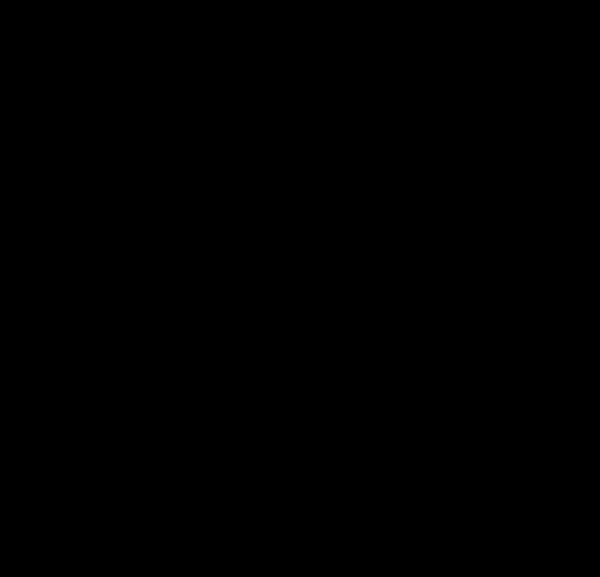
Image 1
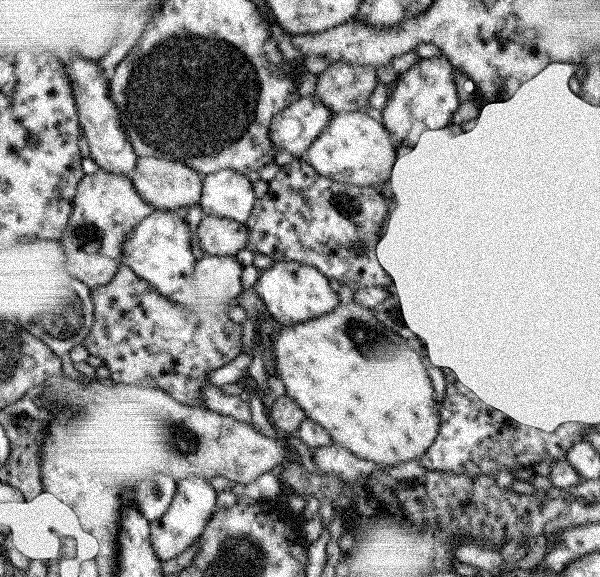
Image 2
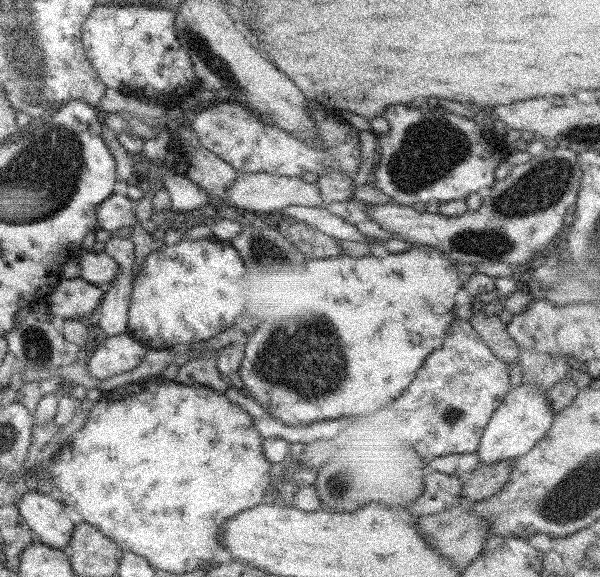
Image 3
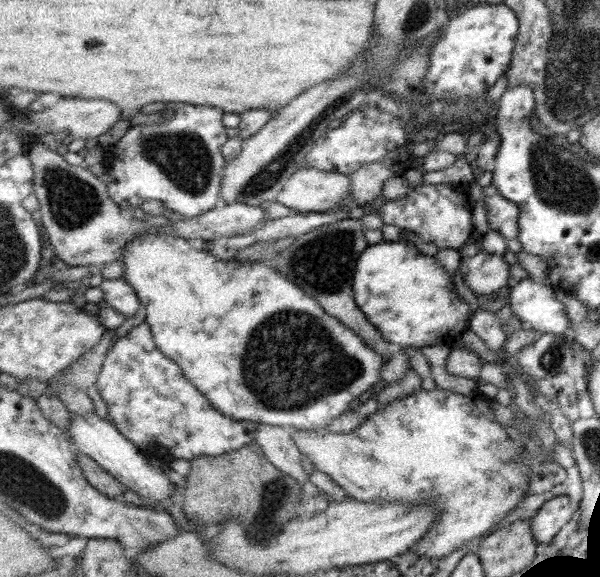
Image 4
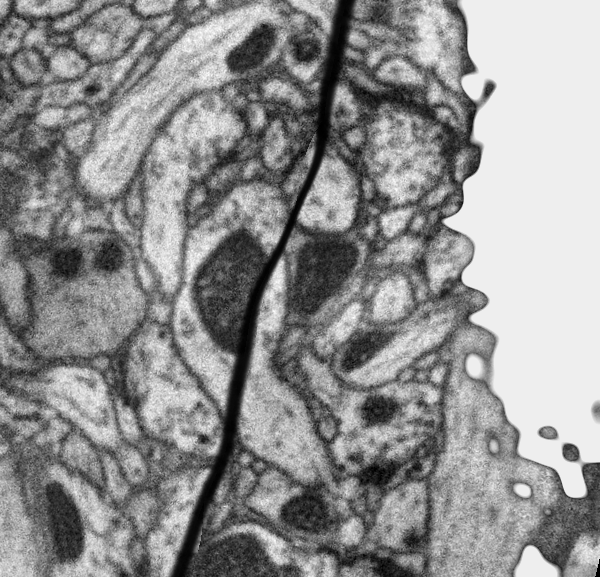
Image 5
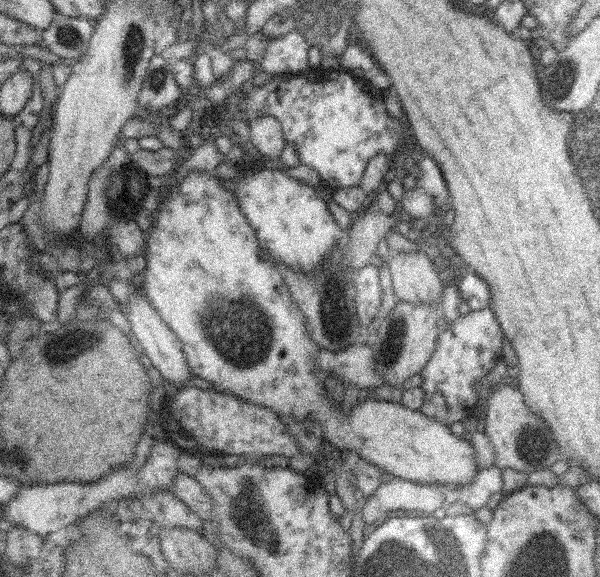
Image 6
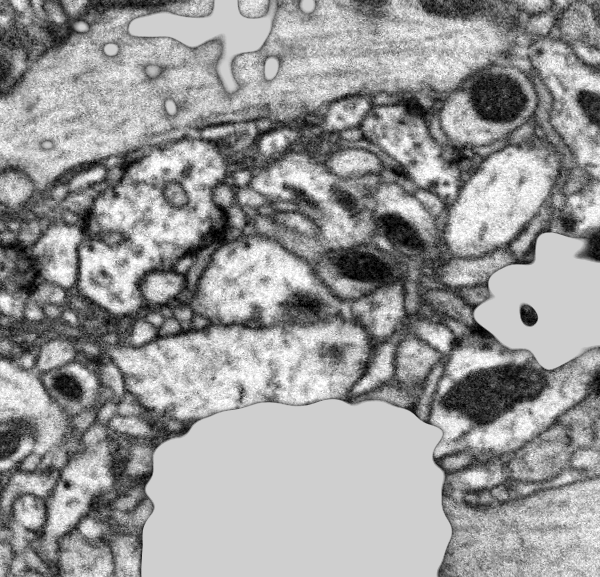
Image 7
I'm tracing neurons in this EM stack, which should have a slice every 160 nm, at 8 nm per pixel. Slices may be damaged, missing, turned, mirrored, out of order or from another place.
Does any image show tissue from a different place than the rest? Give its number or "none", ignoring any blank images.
2

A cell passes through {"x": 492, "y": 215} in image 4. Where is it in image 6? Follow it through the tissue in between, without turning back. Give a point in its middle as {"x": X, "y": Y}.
{"x": 284, "y": 54}

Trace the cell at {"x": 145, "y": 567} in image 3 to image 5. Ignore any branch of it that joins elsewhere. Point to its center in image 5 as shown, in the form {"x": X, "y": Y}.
{"x": 66, "y": 63}

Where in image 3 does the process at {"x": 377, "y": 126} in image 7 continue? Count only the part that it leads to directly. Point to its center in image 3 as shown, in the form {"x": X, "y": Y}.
{"x": 427, "y": 156}

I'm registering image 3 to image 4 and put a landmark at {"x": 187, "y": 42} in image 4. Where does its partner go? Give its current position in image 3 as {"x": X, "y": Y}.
{"x": 412, "y": 42}

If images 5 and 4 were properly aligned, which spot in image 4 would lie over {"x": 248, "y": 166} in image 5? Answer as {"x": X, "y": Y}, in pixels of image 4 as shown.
{"x": 417, "y": 384}

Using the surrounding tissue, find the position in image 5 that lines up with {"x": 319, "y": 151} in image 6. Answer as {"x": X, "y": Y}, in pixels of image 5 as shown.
{"x": 376, "y": 163}

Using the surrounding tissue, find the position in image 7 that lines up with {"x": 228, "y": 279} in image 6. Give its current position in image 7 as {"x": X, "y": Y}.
{"x": 273, "y": 356}

